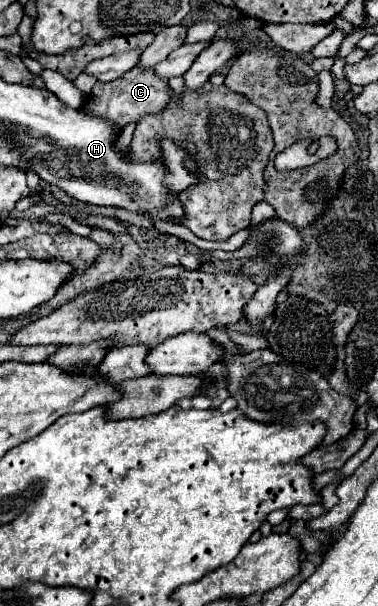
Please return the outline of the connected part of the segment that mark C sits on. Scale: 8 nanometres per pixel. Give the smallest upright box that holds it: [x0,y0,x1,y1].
[85,67,167,129]

